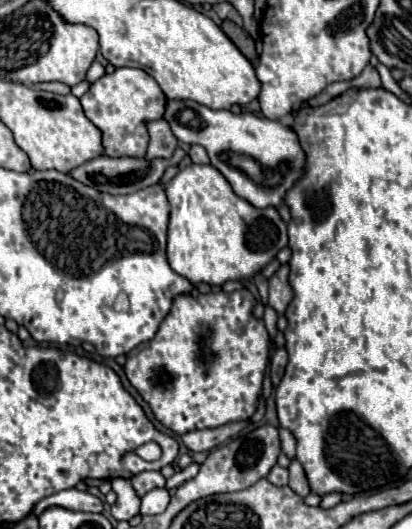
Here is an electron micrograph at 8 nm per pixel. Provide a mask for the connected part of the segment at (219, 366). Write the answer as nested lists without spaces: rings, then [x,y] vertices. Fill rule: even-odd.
[[[246,288],[236,292],[220,290],[216,294],[198,294],[198,298],[182,294],[174,300],[172,310],[160,324],[156,336],[128,354],[124,364],[126,378],[144,402],[148,402],[156,420],[164,428],[182,436],[190,430],[218,428],[254,416],[270,358],[270,334],[264,328],[264,320],[254,316],[254,304],[256,300]]]

